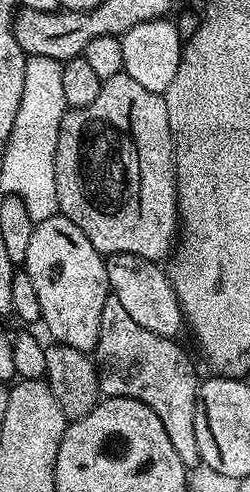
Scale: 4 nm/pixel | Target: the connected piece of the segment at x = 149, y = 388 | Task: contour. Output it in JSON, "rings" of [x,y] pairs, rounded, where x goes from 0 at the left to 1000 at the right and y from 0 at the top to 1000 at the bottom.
{"rings":[[[440,600],[412,616],[412,648],[396,657],[396,689],[380,711],[380,740],[396,787],[420,807],[504,807],[588,819],[636,843],[700,925],[716,925],[744,955],[804,945],[796,898],[780,892],[780,819],[796,764],[772,734],[708,703],[688,685],[656,685],[556,665],[508,640],[476,608]]]}

